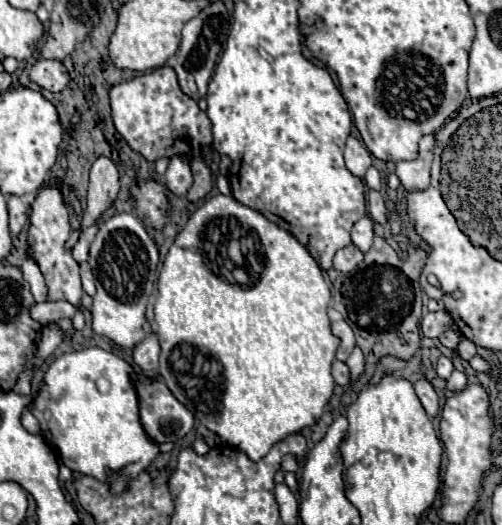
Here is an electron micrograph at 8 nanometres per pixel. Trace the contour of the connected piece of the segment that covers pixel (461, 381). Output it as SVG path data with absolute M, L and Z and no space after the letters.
M453 371L453 375L447 379L449 391L461 391L461 389L465 389L465 385L467 385L467 379L465 379L465 373L461 373L461 371Z

